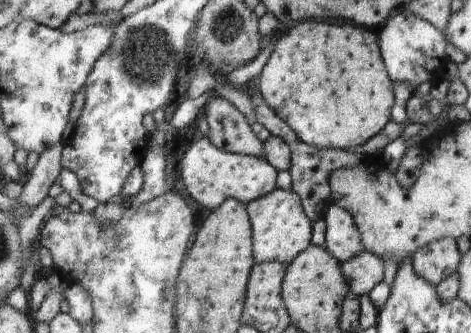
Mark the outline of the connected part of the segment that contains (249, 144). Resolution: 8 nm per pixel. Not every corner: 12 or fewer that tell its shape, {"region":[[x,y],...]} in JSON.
{"region":[[216,92],[202,107],[222,151],[263,157],[247,117]]}

